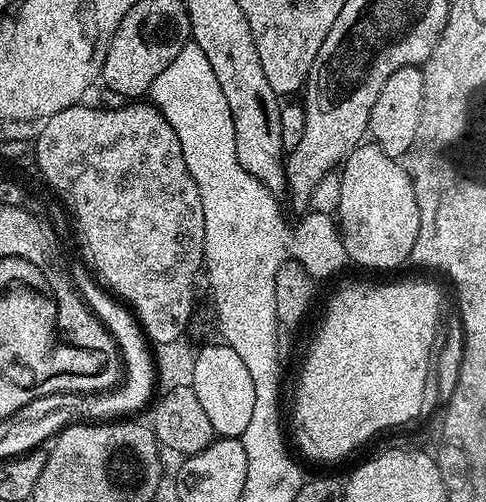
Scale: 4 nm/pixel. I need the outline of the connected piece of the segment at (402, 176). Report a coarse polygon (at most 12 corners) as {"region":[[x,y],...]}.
{"region":[[372,142],[343,162],[348,259],[397,268],[419,206],[408,167]]}

